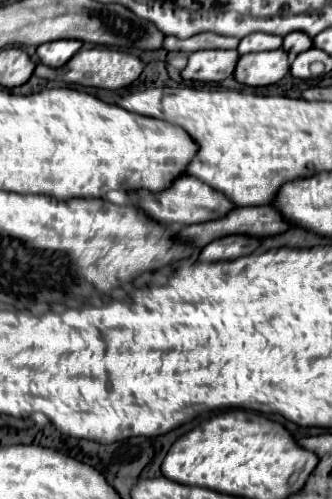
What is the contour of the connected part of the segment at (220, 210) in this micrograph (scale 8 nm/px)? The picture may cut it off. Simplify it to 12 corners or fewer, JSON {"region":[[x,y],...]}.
{"region":[[189,177],[161,193],[137,191],[139,209],[161,223],[221,219],[223,193]]}

